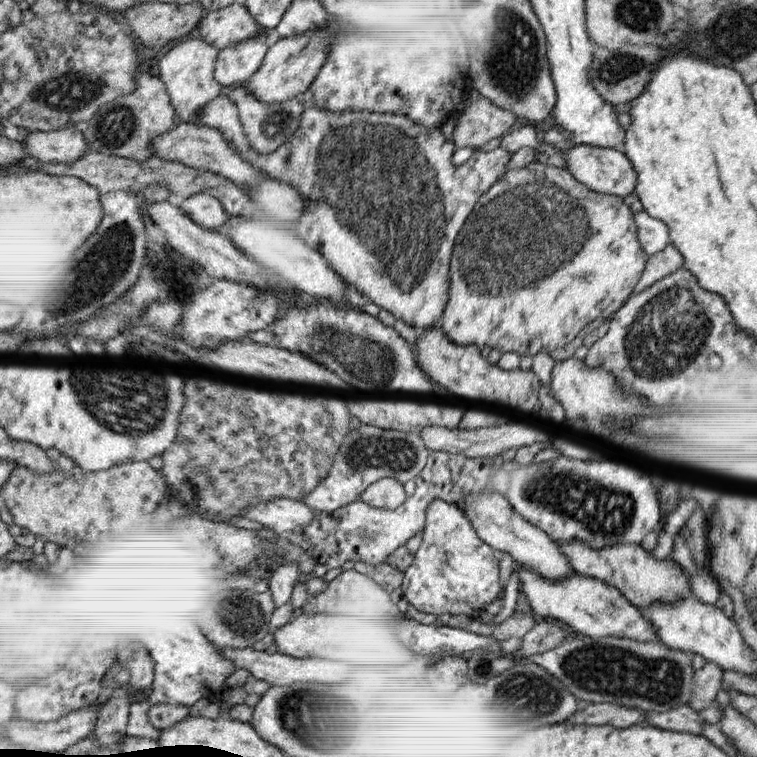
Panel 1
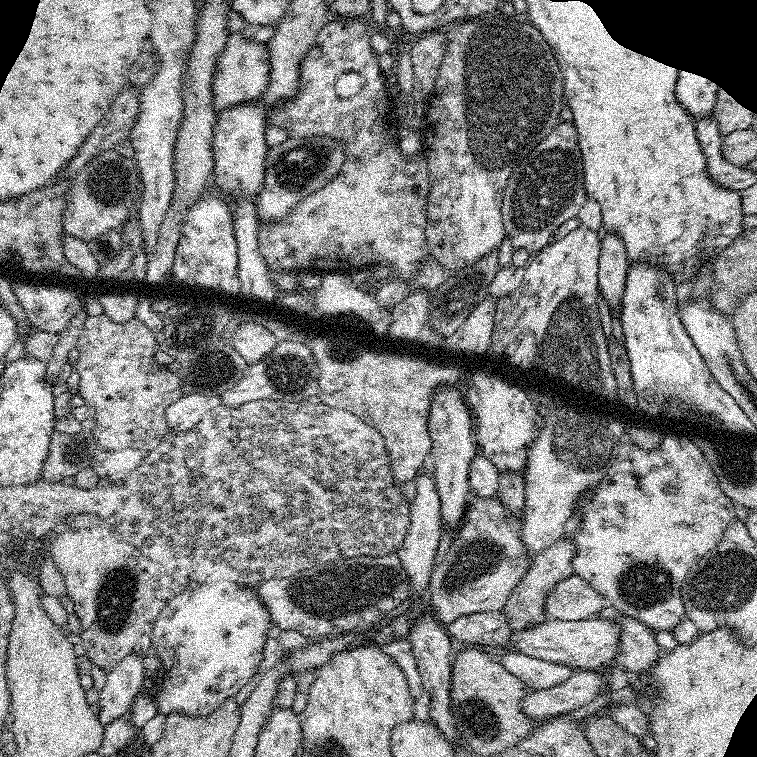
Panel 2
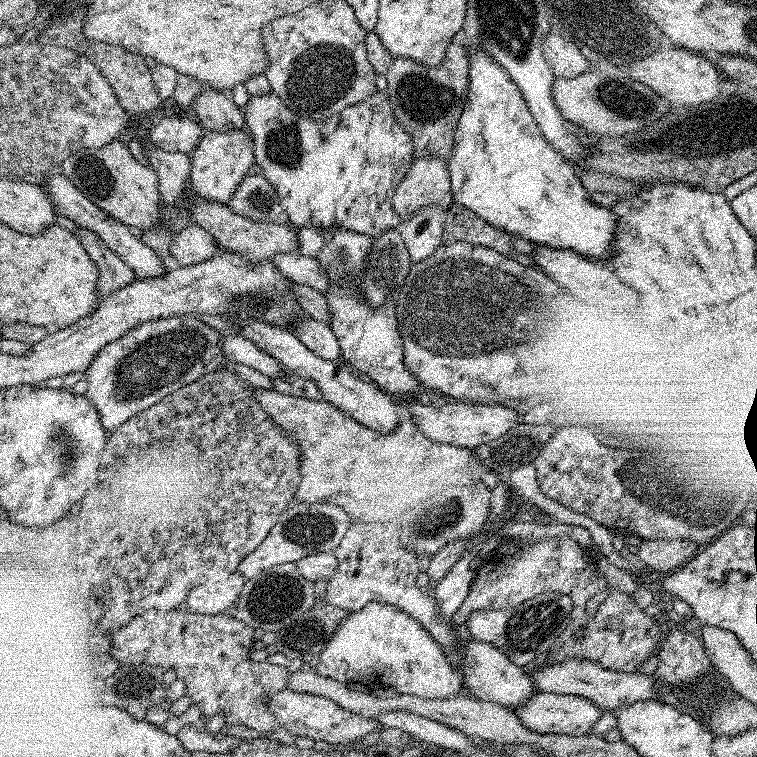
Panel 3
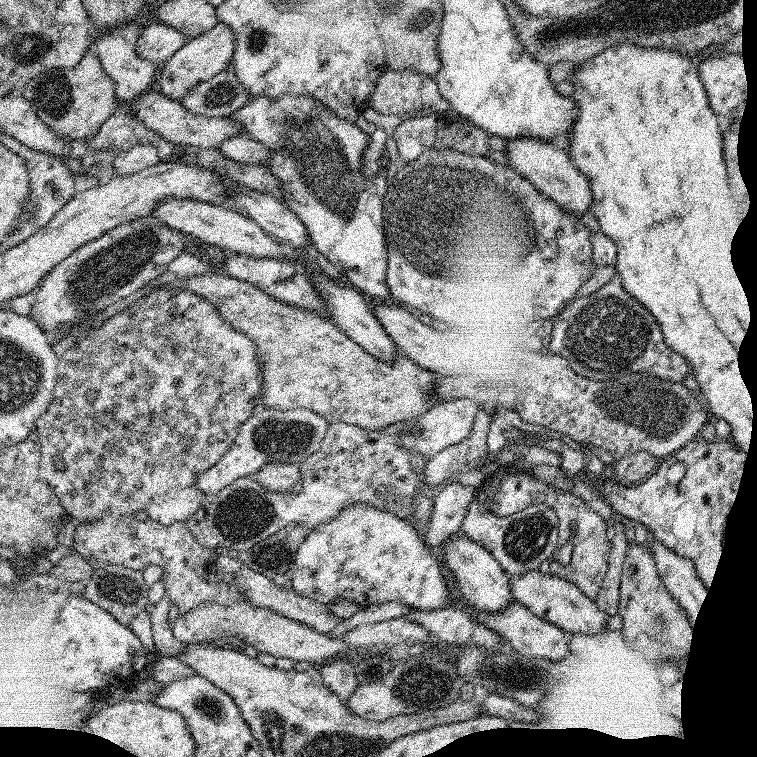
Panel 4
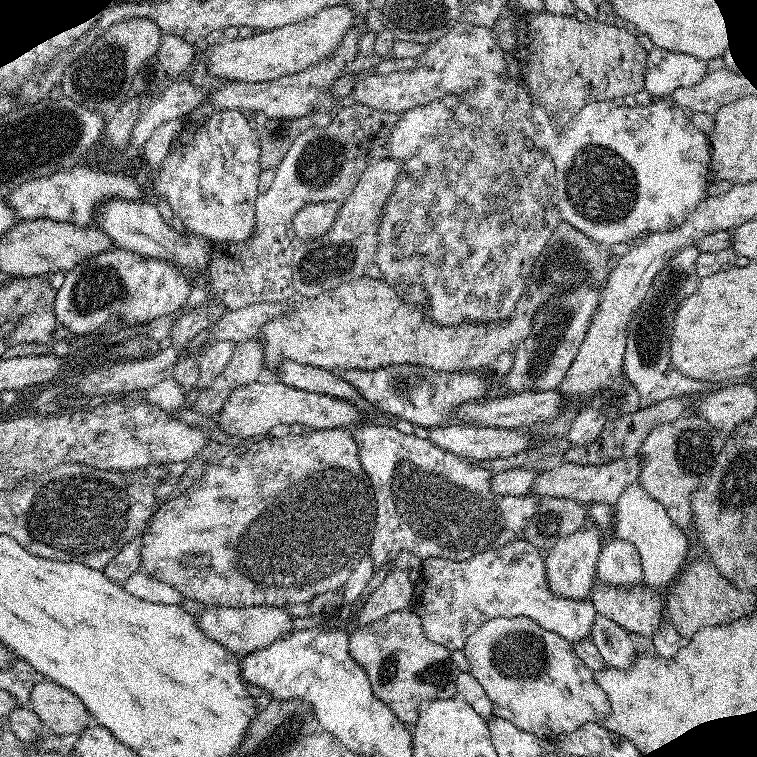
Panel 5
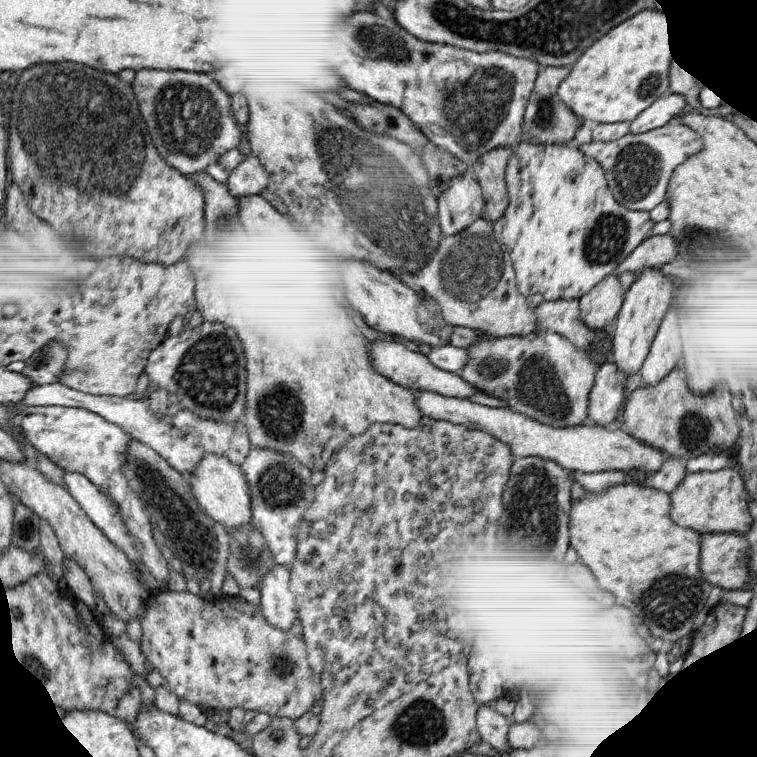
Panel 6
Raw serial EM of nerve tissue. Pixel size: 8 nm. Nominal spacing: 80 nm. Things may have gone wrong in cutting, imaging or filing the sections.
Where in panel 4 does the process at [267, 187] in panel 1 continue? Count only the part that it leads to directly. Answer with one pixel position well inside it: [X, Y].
[240, 149]

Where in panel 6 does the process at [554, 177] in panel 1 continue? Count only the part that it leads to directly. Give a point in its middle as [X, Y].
[348, 188]

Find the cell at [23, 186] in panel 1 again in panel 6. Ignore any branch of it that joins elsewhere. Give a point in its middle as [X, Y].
[612, 533]

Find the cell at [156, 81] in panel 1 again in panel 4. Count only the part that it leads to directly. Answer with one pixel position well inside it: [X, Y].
[76, 102]

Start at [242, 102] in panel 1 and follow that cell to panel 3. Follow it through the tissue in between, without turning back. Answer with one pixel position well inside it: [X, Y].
[258, 200]

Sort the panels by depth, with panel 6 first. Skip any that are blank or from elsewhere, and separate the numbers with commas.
6, 2, 3, 4, 5, 1

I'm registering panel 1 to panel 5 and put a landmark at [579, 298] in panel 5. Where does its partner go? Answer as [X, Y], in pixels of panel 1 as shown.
[174, 344]

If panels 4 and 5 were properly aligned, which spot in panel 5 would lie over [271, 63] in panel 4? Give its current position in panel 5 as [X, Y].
[509, 568]

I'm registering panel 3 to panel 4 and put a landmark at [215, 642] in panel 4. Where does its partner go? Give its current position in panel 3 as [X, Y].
[238, 728]

